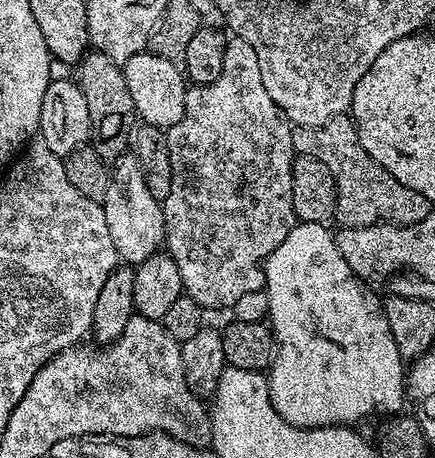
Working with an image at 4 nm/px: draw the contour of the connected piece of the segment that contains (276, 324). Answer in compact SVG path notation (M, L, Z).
M305 221L293 225L290 235L278 243L278 247L268 256L264 263L264 289L268 294L268 316L267 324L272 330L272 340L274 345L274 356L272 364L267 370L268 390L274 411L286 419L294 427L303 429L313 429L314 427L326 427L327 425L355 426L355 421L360 421L363 417L372 417L375 413L379 415L396 415L400 409L406 405L406 361L398 351L398 343L394 343L394 335L390 331L390 323L386 319L384 310L380 304L379 297L368 288L364 282L359 281L350 271L346 259L342 259L342 251L338 251L336 238L333 230L327 224L306 223Z

